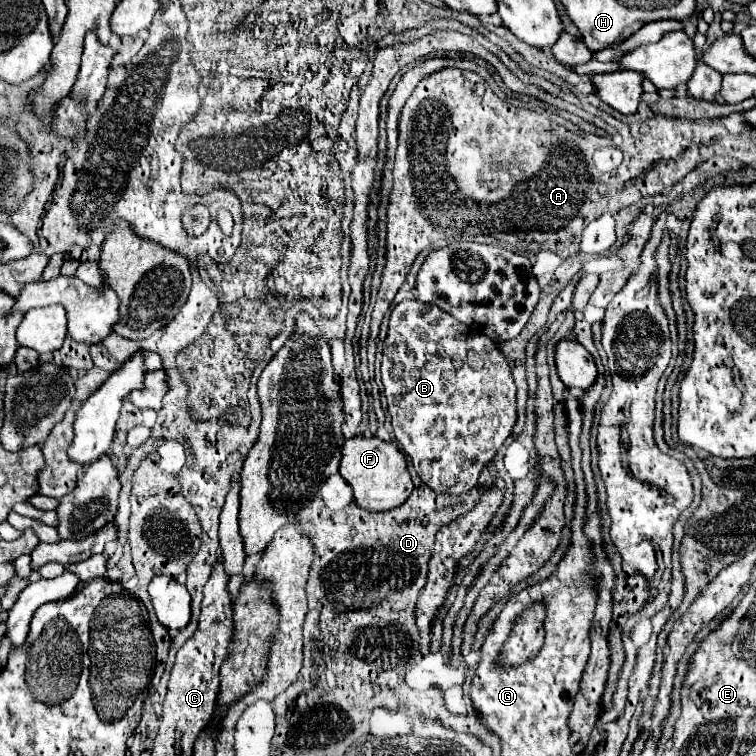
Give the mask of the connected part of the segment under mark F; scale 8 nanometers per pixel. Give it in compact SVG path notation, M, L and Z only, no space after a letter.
M377 437L347 439L345 445L341 447L339 473L353 487L353 495L355 495L357 505L361 509L369 509L369 511L395 509L413 491L413 481L411 481L411 475L407 471L405 455L399 451L399 447L395 443L387 443L387 441L381 441Z

